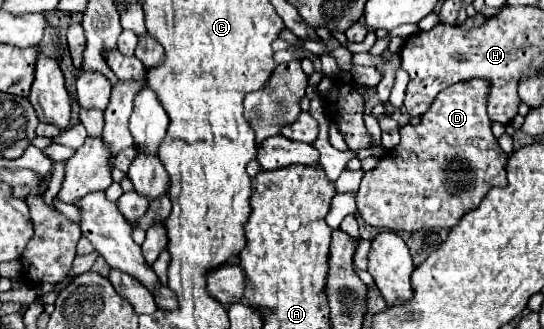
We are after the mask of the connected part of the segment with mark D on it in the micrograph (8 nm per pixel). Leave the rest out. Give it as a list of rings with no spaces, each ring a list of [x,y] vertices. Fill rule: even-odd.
[[[474,78],[474,80],[460,82],[460,84],[452,84],[444,92],[440,92],[436,96],[434,104],[422,116],[422,122],[418,126],[406,124],[404,128],[400,128],[400,134],[402,134],[400,144],[396,148],[388,150],[388,154],[384,158],[380,158],[378,166],[374,170],[366,172],[364,178],[362,178],[362,184],[360,184],[360,190],[358,190],[358,196],[356,196],[356,204],[358,204],[360,216],[362,216],[362,220],[366,224],[376,226],[376,228],[384,228],[384,230],[392,230],[392,232],[414,232],[414,230],[426,230],[426,228],[452,228],[452,226],[456,226],[462,220],[464,214],[468,214],[470,210],[478,208],[478,204],[490,192],[490,188],[494,188],[494,186],[506,186],[506,154],[500,150],[496,138],[490,132],[490,124],[492,122],[490,122],[490,118],[486,114],[488,94],[490,94],[490,82],[486,78]]]

